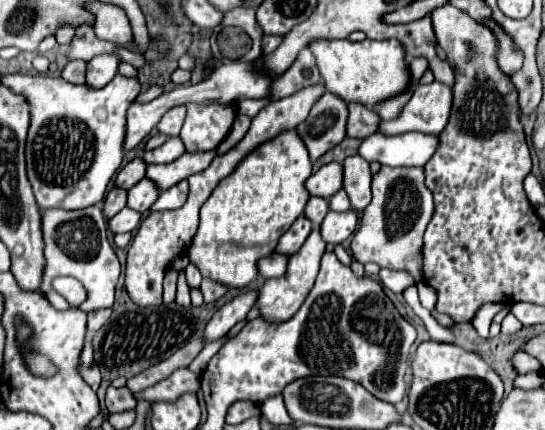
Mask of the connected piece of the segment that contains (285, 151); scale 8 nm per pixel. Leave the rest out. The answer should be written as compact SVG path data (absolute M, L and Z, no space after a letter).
M291 129L259 145L217 185L200 209L199 231L187 251L205 279L243 289L259 277L257 261L275 251L279 237L303 213L311 197L305 187L311 167L303 141Z

